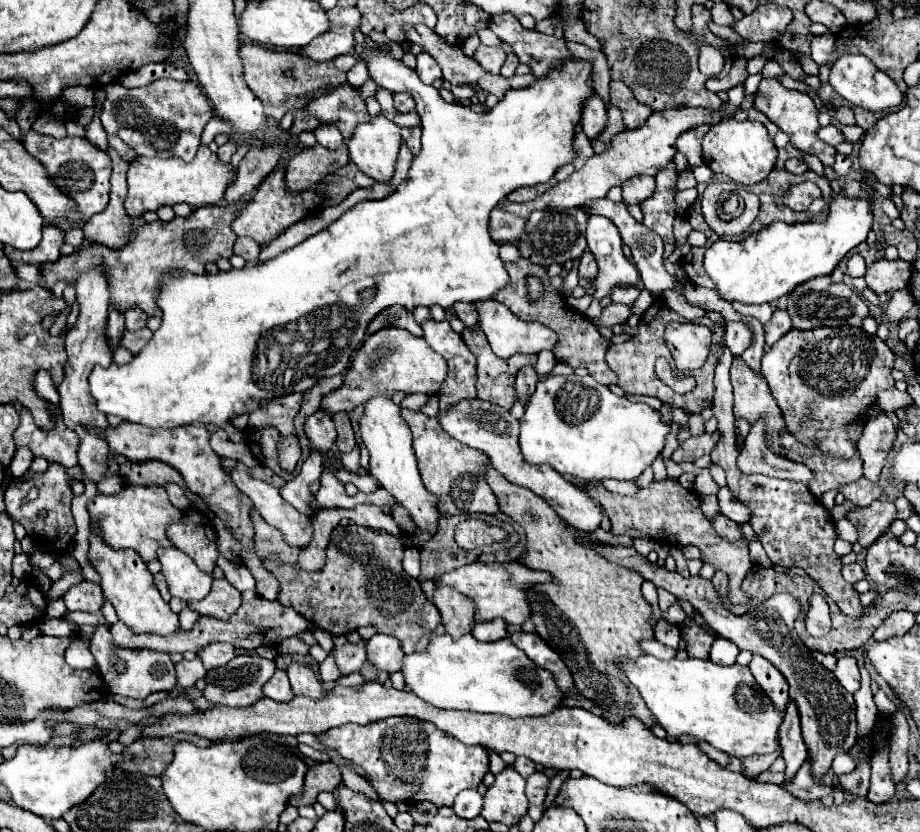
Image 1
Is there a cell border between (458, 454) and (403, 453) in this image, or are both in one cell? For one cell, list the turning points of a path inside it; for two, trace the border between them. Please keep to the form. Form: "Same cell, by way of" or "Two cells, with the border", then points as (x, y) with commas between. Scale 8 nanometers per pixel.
Two cells, with the border (401, 408), (402, 417), (408, 424), (412, 434), (413, 448), (422, 483), (430, 493), (437, 497), (437, 510), (441, 516)

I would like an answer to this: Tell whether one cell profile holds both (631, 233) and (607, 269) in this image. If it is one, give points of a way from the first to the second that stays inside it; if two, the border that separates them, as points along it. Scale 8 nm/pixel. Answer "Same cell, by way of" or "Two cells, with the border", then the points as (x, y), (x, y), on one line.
Two cells, with the border (589, 214), (603, 215), (604, 217), (608, 217), (608, 219), (611, 219), (616, 224), (616, 227), (618, 227), (623, 243)

